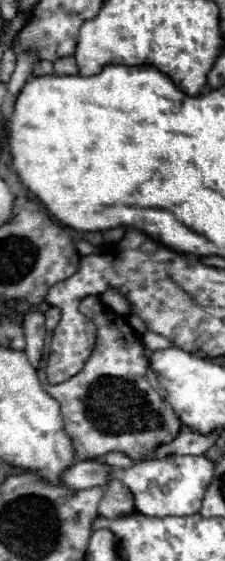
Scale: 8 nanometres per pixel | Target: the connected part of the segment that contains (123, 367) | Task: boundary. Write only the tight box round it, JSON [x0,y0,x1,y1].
[38,297,182,461]

